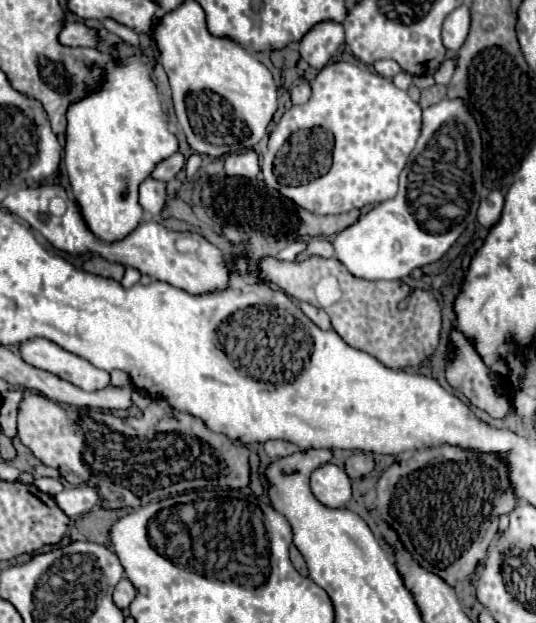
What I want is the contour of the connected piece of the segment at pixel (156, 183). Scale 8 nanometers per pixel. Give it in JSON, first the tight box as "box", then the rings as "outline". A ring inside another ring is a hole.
{"box":[140,178,166,216],"outline":[[[146,178],[140,184],[140,206],[148,214],[158,216],[164,208],[164,202],[166,202],[166,184],[154,178]]]}

